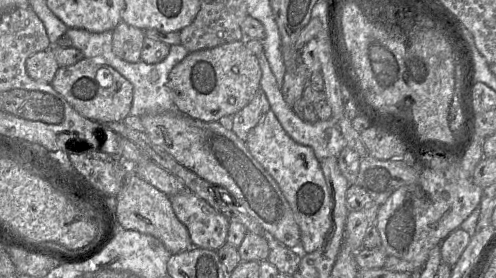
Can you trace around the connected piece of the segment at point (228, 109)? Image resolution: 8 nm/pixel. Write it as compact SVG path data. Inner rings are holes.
M245 40L189 53L168 74L167 89L179 113L204 122L233 116L260 90L258 57L249 52Z

